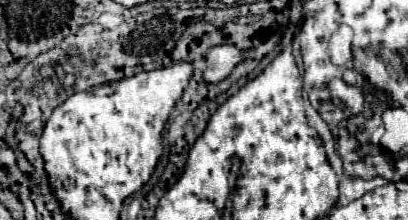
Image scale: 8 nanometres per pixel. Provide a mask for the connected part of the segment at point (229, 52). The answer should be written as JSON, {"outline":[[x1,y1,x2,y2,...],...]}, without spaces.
{"outline":[[229,44,211,48,207,54,207,68,203,76,205,82,217,84,223,78,227,78,233,72,233,68,237,66,237,62,245,58,245,54,247,54,245,50,239,50,237,46,229,46]]}

